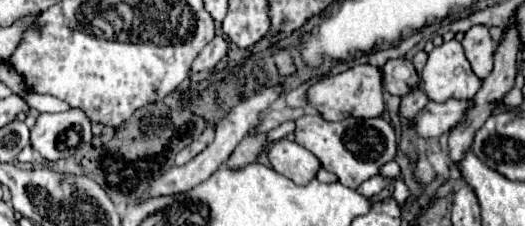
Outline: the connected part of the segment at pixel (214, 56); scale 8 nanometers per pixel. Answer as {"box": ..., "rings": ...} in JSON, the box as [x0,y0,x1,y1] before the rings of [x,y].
{"box":[191,36,227,72],"rings":[[[215,36],[215,38],[201,50],[201,54],[195,58],[195,62],[193,62],[193,66],[191,66],[191,72],[203,72],[203,70],[213,68],[225,54],[227,54],[227,42],[223,40],[223,36]]]}

